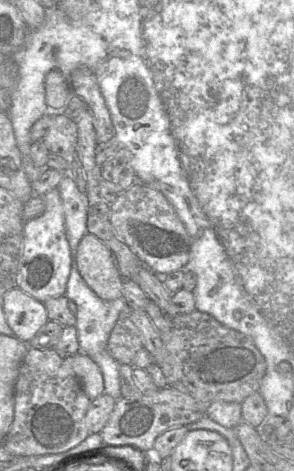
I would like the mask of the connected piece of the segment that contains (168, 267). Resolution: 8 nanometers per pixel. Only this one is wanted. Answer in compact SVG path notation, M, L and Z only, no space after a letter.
M141 182L123 191L110 205L110 220L117 236L156 274L184 268L190 259L191 238L164 195Z

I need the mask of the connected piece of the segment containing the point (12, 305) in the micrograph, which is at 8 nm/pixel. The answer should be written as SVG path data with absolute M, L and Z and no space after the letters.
M13 287L1 298L5 319L15 336L28 342L49 320L44 302Z

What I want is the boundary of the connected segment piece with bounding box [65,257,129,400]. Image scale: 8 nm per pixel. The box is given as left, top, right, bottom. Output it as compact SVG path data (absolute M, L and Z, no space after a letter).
M71 257L71 269L66 285L65 295L77 306L76 329L78 333L79 351L87 354L100 367L104 379L104 393L114 399L122 397L120 389L120 364L110 354L107 348L110 333L125 306L129 306L125 298L103 300L88 286L79 273L77 257Z

